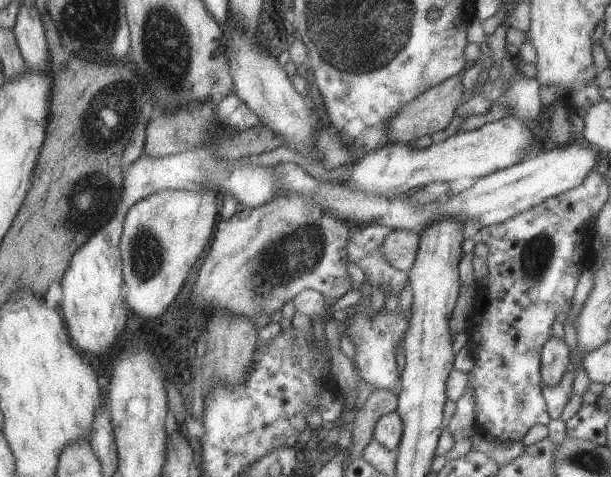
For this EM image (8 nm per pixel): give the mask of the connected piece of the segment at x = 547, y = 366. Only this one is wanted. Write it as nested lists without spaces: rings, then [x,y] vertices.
[[[550,336],[540,352],[540,376],[543,386],[555,386],[570,367],[570,355],[566,342]]]

